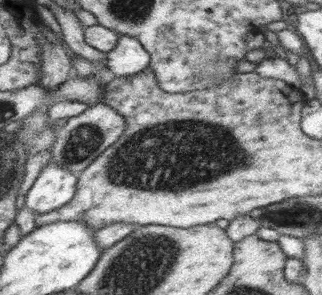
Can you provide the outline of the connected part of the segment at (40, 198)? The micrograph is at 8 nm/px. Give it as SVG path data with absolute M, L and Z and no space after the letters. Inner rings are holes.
M50 161L28 190L22 204L36 215L54 212L74 198L78 178L78 173L72 173L63 165Z

